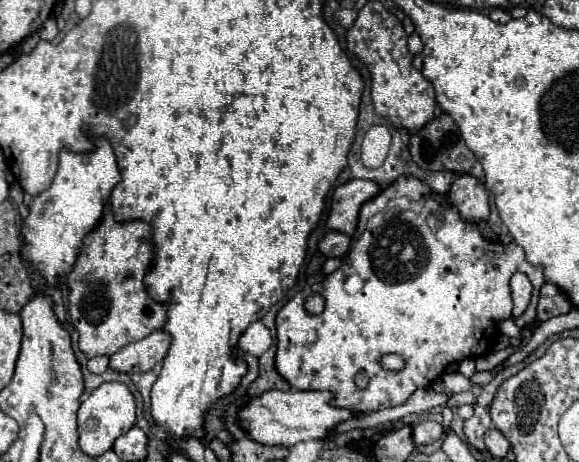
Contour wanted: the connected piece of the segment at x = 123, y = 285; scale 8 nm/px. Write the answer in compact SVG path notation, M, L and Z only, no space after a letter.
M106 205L98 229L86 235L82 253L68 275L68 315L80 335L78 347L88 359L96 355L112 357L118 349L144 339L166 323L166 307L148 297L142 281L150 263L150 225L144 221L118 223Z

